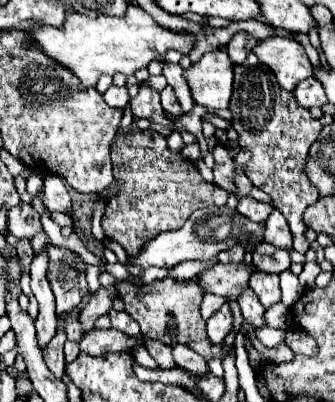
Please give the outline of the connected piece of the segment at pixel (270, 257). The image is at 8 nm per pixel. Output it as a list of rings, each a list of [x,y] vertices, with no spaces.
[[[260,243],[256,249],[254,249],[254,265],[260,269],[260,271],[266,271],[266,273],[282,273],[290,267],[290,257],[284,249],[276,249],[274,245],[268,245],[268,243]]]

